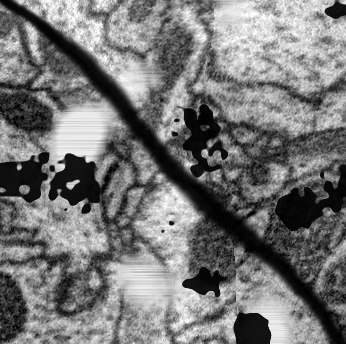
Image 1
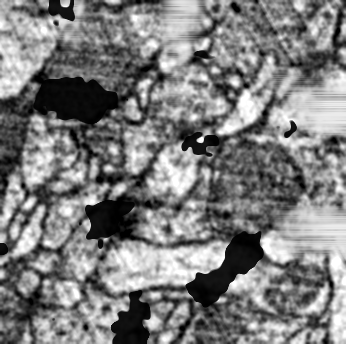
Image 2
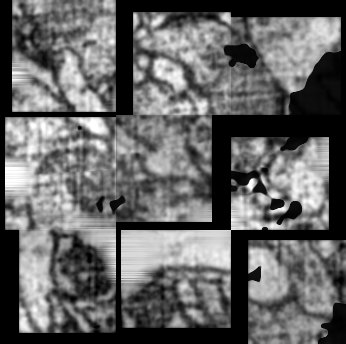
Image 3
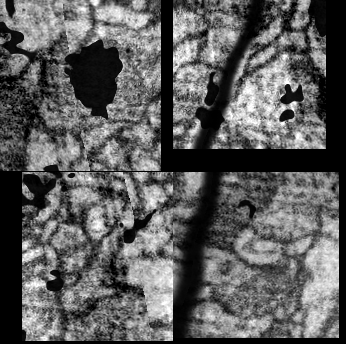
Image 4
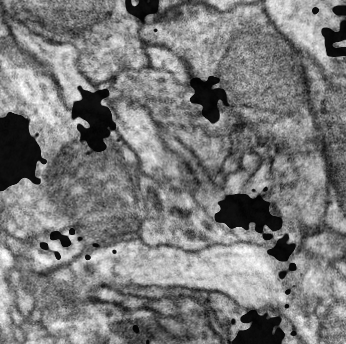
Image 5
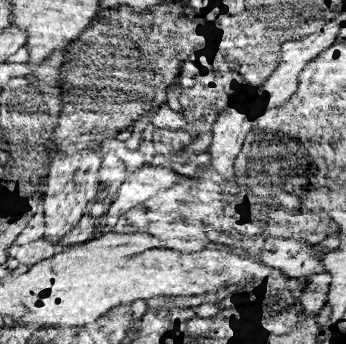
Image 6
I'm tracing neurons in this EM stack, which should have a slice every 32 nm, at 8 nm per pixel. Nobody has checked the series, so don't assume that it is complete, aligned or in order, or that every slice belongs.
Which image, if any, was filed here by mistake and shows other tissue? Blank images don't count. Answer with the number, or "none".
1

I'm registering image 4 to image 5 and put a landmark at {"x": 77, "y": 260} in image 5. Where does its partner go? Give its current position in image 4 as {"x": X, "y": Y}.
{"x": 238, "y": 259}

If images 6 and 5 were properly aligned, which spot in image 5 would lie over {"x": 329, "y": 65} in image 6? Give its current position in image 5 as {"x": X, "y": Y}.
{"x": 23, "y": 71}

